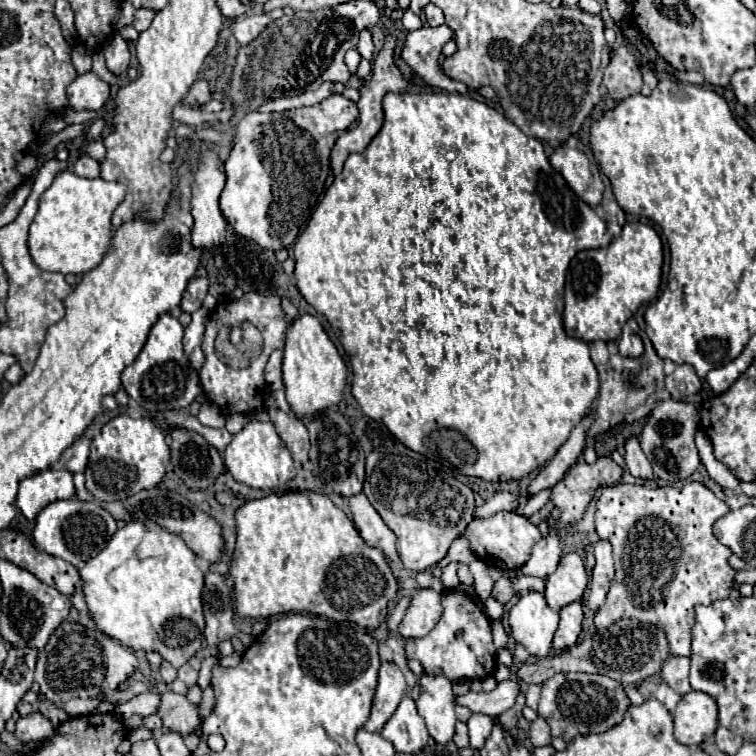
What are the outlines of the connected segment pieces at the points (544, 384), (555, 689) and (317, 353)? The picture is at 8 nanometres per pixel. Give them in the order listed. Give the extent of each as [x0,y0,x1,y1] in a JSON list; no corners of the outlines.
[[293,92,611,482],[537,672,631,742],[283,314,347,420]]

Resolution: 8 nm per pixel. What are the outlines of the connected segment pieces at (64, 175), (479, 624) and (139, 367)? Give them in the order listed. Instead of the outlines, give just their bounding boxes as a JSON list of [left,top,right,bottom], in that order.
[[29,170,127,274],[407,590,497,682],[121,314,201,412]]

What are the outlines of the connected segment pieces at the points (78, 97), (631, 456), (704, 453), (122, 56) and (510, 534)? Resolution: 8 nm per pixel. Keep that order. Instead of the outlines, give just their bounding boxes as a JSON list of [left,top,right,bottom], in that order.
[[67,72,109,110],[625,438,653,480],[695,430,737,486],[103,32,131,76],[465,512,541,570]]

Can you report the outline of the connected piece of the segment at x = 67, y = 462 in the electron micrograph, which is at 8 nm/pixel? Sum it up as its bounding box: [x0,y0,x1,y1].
[55,436,91,474]

